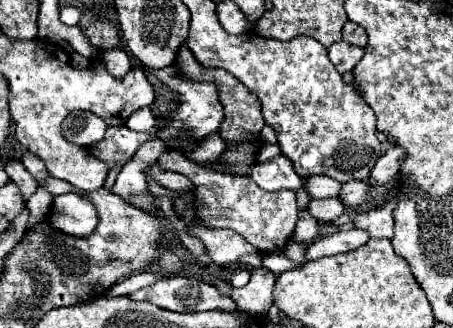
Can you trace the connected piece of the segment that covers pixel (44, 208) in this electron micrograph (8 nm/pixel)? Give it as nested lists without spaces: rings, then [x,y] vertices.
[[[38,186],[38,192],[32,198],[28,198],[28,202],[26,202],[26,208],[30,212],[26,230],[32,230],[40,220],[46,218],[46,214],[50,214],[52,202],[54,202],[54,196],[44,186]]]

